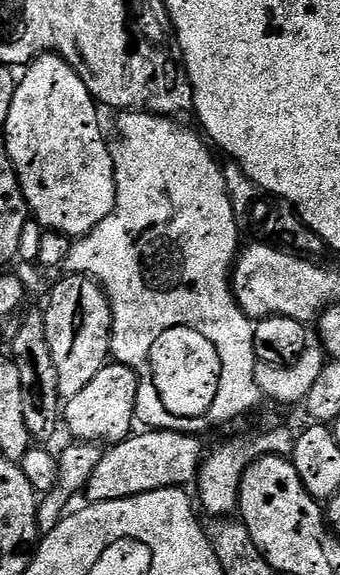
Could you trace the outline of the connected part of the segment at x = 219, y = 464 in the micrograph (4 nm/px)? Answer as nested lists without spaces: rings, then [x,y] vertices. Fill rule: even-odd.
[[[269,431],[266,435],[257,435],[254,439],[233,439],[222,447],[217,447],[213,452],[204,456],[201,469],[197,473],[195,488],[196,498],[202,512],[206,511],[209,517],[229,517],[238,510],[237,498],[241,492],[241,478],[246,469],[262,455],[292,456],[294,432]],[[201,498],[201,503],[200,499]],[[202,507],[202,508],[201,508]]]

